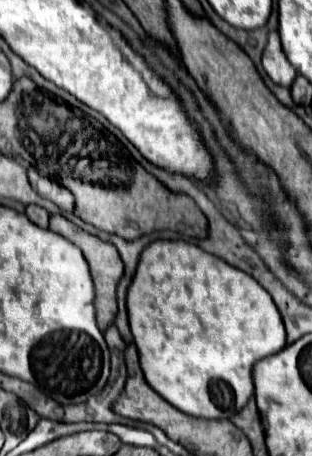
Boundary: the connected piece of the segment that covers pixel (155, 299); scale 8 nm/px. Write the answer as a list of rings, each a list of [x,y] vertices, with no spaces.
[[[153,240],[149,246],[145,246],[145,250],[141,252],[135,276],[127,288],[127,314],[129,314],[131,334],[133,334],[133,340],[139,350],[141,368],[143,368],[143,374],[145,374],[145,380],[149,382],[149,386],[153,390],[157,390],[157,394],[161,394],[169,404],[177,406],[177,410],[191,414],[191,416],[199,416],[199,418],[213,420],[213,418],[229,418],[229,414],[237,414],[253,394],[253,380],[251,380],[253,364],[287,346],[285,328],[281,326],[281,316],[277,314],[275,302],[269,298],[269,294],[265,294],[265,288],[259,286],[259,282],[253,280],[253,276],[229,266],[225,260],[221,260],[221,258],[217,258],[185,240]]]

